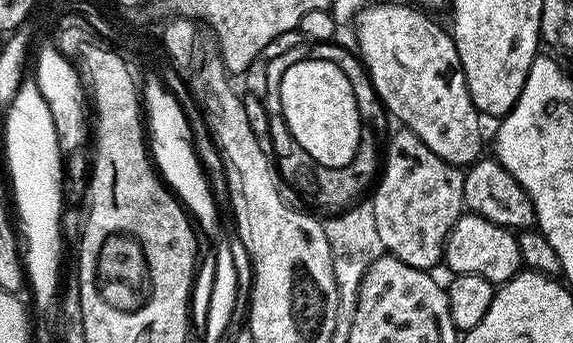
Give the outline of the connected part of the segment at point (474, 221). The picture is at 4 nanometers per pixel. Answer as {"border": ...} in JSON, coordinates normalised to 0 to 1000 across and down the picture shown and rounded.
{"border":[[[822,618],[805,624],[792,653],[775,714],[771,764],[789,784],[791,802],[841,805],[841,816],[855,816],[862,828],[887,822],[911,787],[901,682]]]}

